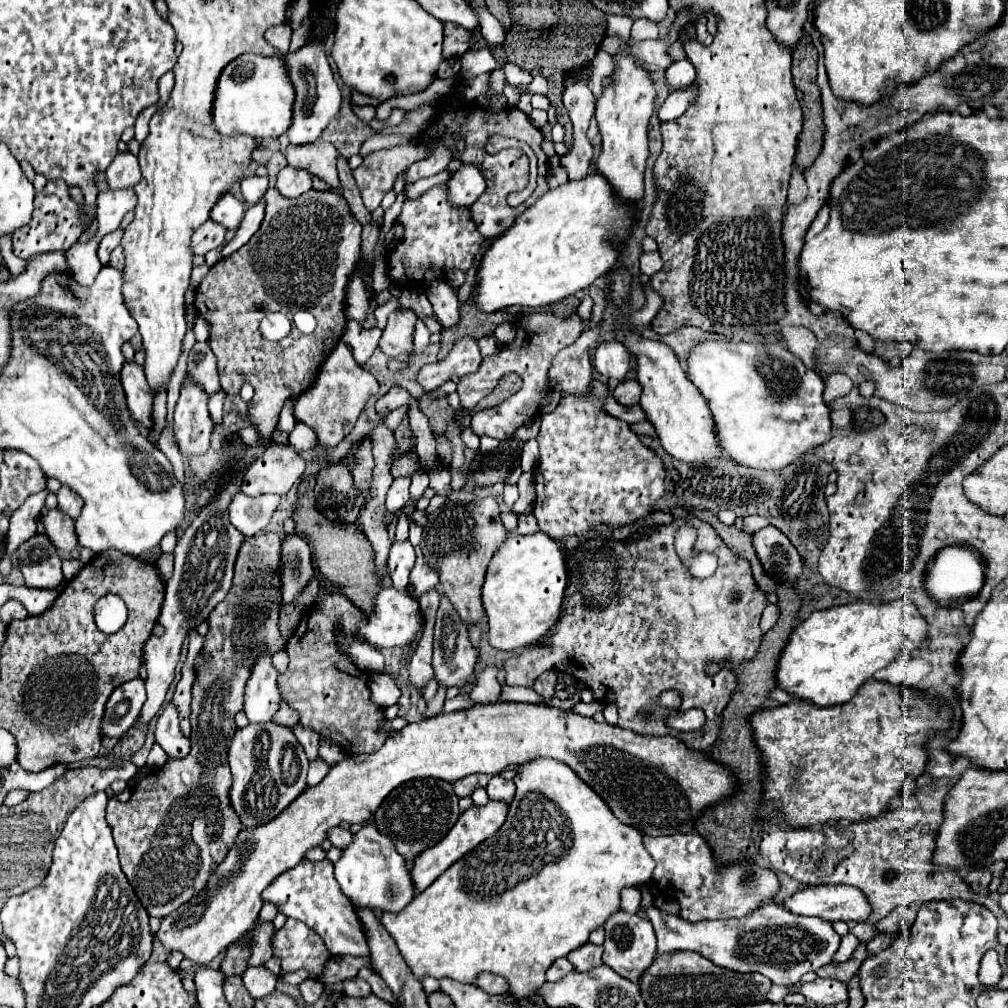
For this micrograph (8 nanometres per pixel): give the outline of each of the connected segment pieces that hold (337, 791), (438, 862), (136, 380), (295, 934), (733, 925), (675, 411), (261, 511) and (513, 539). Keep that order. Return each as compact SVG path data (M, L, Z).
M495 701L489 705L475 705L463 711L443 713L433 719L409 723L389 737L375 753L347 755L341 763L331 767L319 785L307 787L301 797L297 797L297 801L293 801L293 805L281 813L281 817L275 817L269 821L269 825L259 825L257 829L243 829L225 861L209 877L207 889L161 919L161 929L155 933L155 939L169 953L179 951L185 959L191 959L197 965L207 965L221 951L227 951L233 943L247 935L259 917L263 905L261 893L277 875L295 867L309 849L321 845L327 839L325 833L329 833L329 829L339 827L341 823L361 823L371 819L375 809L397 785L415 779L443 779L453 783L471 773L493 775L501 773L507 765L525 765L535 759L555 759L569 765L587 785L593 787L597 795L603 797L621 823L631 825L647 835L691 833L693 821L697 821L697 813L701 813L705 805L713 805L713 801L721 801L721 797L729 797L729 793L737 789L737 785L733 785L733 777L729 777L729 773L725 773L717 761L709 761L707 755L689 749L681 739L671 735L637 735L609 723L595 723L593 719L575 711L515 701Z
M489 801L485 807L469 807L467 811L461 813L457 825L447 833L447 837L437 843L435 847L431 849L425 849L425 853L421 853L415 863L413 863L413 869L411 869L411 877L413 877L413 883L415 883L415 889L417 893L423 891L425 887L429 887L439 875L443 875L455 861L459 861L463 855L467 855L471 849L475 849L481 841L493 837L497 833L497 829L505 823L505 817L507 817L507 809L509 805L505 805L505 801Z
M127 361L121 369L121 385L127 397L129 411L135 421L139 421L143 427L151 427L151 407L153 397L143 373L143 365L135 361Z
M287 919L285 925L275 931L271 947L273 955L281 959L283 973L305 969L311 979L319 979L331 959L321 937L297 919Z
M773 901L765 903L757 911L753 911L747 917L741 919L729 919L729 921L701 921L701 923L687 923L679 915L665 915L659 909L649 909L649 921L655 927L657 935L657 949L659 953L669 951L697 951L709 961L713 961L719 967L739 971L739 973L763 973L769 977L775 985L793 985L797 983L805 973L817 971L819 967L831 963L831 957L839 949L841 937L835 933L833 925L829 921L821 921L817 917L797 917L795 913L789 913L785 907L775 905Z
M621 331L617 337L637 357L637 381L643 385L641 407L647 413L647 419L655 425L665 451L675 459L687 463L707 463L713 459L723 459L721 441L717 441L709 405L701 397L701 391L681 369L673 349L659 341L641 339L631 331Z
M239 493L229 505L229 519L243 535L257 535L269 523L279 501L279 495L261 495L253 499Z
M513 533L497 549L483 585L483 607L489 621L489 643L501 651L521 651L539 643L559 621L569 569L561 541L549 533Z

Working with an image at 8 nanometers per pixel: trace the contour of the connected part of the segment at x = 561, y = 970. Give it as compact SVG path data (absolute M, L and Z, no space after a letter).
M561 957L547 969L547 981L559 981L561 977L565 977L571 971L573 971L573 965L565 957Z

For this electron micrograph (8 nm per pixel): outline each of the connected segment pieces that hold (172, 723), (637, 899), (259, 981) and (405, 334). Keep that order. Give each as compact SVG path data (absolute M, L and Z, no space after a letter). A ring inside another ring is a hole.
M169 703L157 719L155 741L165 749L169 757L185 757L189 753L189 741L179 733L179 711L173 703ZM183 743L183 745L181 745Z
M629 887L621 891L621 911L635 913L641 903L641 889L639 887Z
M249 967L241 979L253 999L265 999L275 991L275 983L277 983L277 977L265 971L263 967Z
M397 309L389 315L385 333L379 339L379 347L385 355L397 357L401 353L411 353L413 349L413 329L417 315L413 309Z

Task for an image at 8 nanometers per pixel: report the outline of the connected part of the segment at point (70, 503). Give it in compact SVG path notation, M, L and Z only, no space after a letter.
M65 485L57 491L57 499L59 499L57 509L61 509L67 517L71 517L75 521L79 517L81 509L83 509L83 499L77 493L73 493L69 487L65 487Z

